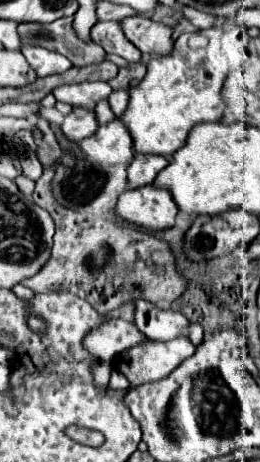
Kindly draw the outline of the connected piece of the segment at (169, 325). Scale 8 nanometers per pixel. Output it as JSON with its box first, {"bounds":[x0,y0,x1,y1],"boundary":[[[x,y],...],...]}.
{"bounds":[136,301,188,341],"boundary":[[[138,301],[136,303],[136,327],[148,335],[152,341],[170,341],[184,335],[188,327],[188,319],[178,311],[162,311],[152,303]]]}

